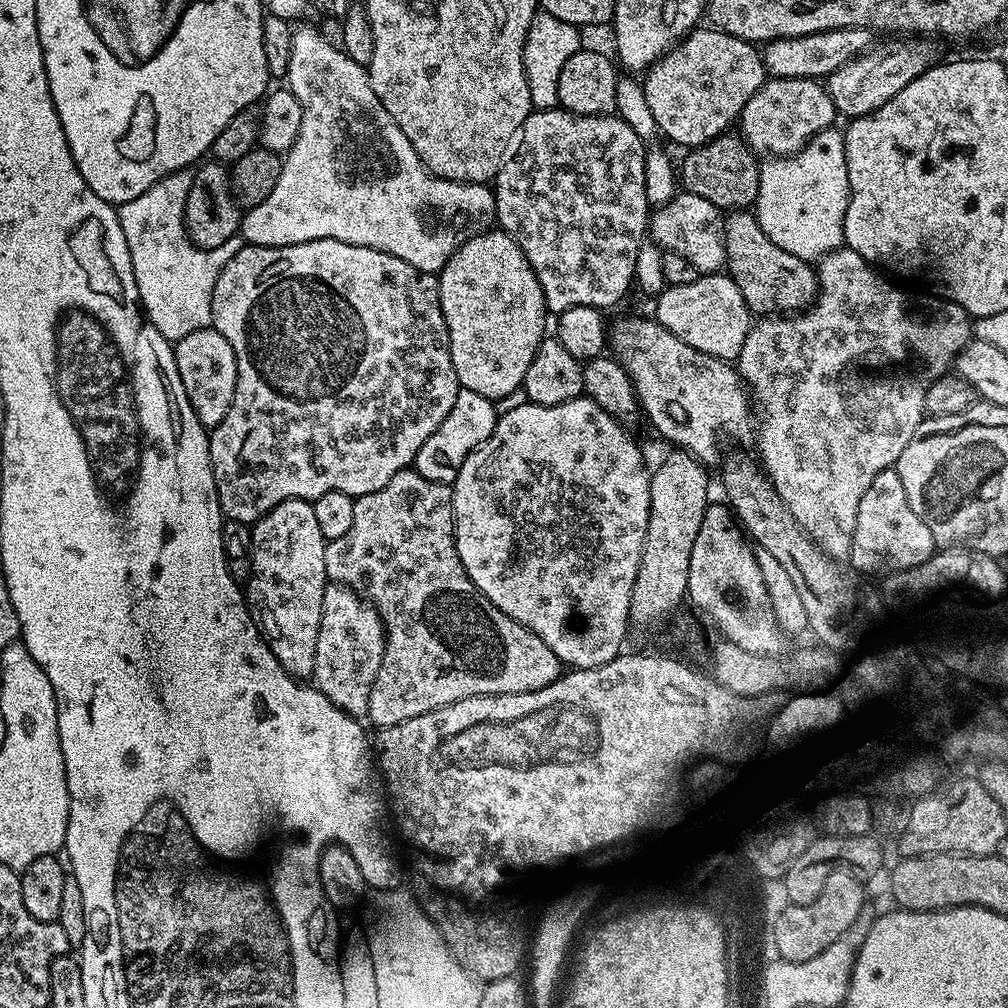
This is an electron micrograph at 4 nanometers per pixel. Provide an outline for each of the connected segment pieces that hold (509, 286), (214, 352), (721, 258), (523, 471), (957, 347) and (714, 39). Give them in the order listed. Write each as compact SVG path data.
M489 230L483 232L480 236L470 238L448 259L444 269L439 272L438 279L440 281L442 318L446 318L446 330L448 331L448 341L450 342L450 358L454 362L454 370L458 374L460 387L466 390L474 390L474 394L482 394L482 398L493 402L521 388L526 378L526 370L530 370L530 362L534 362L534 354L538 350L538 346L546 339L544 319L549 319L550 313L544 304L542 286L538 282L530 262L524 256L524 251L518 246L518 242L514 242L514 238L510 238L508 233L503 230Z
M209 326L194 330L194 334L186 334L181 340L175 341L174 351L186 398L190 398L190 406L198 422L205 430L216 428L230 410L234 386L238 382L238 362L234 358L230 342L226 342L222 334L218 334L215 328Z
M683 190L677 191L672 200L657 207L650 216L650 240L661 244L664 252L682 254L682 258L690 258L694 266L702 274L716 274L725 267L726 250L724 249L724 221L721 209L716 208L706 198L698 198L698 194L690 194Z
M581 394L554 406L527 403L516 410L501 415L494 426L494 434L481 448L476 448L462 462L462 470L452 485L452 509L456 515L456 549L462 566L474 582L474 586L502 614L510 614L514 622L526 626L560 659L561 665L573 669L606 666L614 657L621 655L624 639L629 639L628 615L632 605L634 582L638 578L638 566L642 562L642 550L646 542L646 530L650 522L650 468L644 465L644 456L636 440L624 429L625 425L612 416L598 402Z
M847 246L836 248L825 256L818 264L820 291L816 303L799 314L773 314L757 319L752 329L746 334L746 342L742 342L742 350L738 357L738 371L758 409L758 436L760 432L759 461L763 471L772 481L774 490L782 498L782 502L794 514L796 521L804 528L804 532L815 542L831 560L847 561L854 546L854 522L858 522L858 502L862 502L862 494L870 490L870 482L878 478L882 470L893 467L904 449L904 441L915 436L920 423L926 419L924 403L926 390L953 367L957 354L966 347L974 336L974 324L966 310L952 300L932 296L915 296L896 284L891 284L873 265L862 258L853 248Z
M700 26L688 33L672 51L652 65L643 77L642 85L650 112L654 114L659 131L669 136L684 150L701 148L729 131L739 121L742 110L750 98L764 85L766 69L764 57L755 43L734 38L711 26Z

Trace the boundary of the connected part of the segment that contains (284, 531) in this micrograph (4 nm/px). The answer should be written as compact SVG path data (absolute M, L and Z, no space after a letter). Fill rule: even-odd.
M287 500L251 525L251 530L252 570L246 582L248 613L284 669L297 678L311 677L314 654L318 650L318 630L322 626L322 594L330 583L326 574L326 541L322 529L318 527L309 501Z

